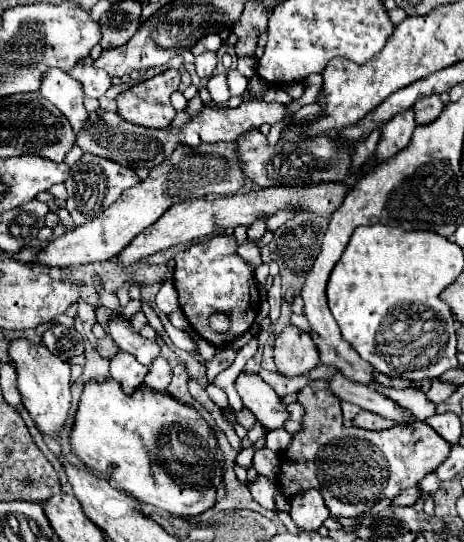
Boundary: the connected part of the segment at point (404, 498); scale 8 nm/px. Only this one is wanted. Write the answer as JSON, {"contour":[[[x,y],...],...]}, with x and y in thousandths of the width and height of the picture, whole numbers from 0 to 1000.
{"contour":[[[890,897],[890,900],[877,900],[873,908],[864,908],[860,915],[851,915],[847,934],[890,934],[903,919],[907,919],[907,904],[903,904],[903,897]]]}

